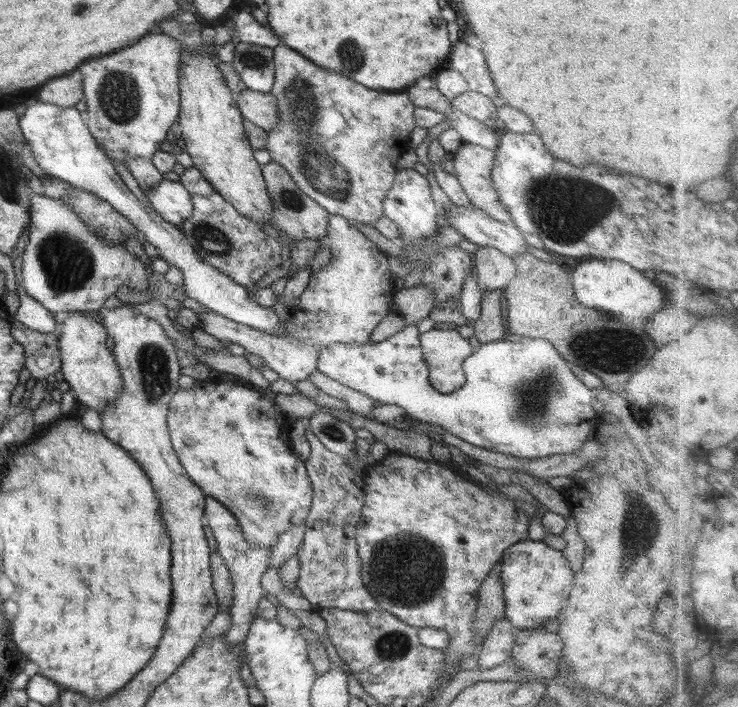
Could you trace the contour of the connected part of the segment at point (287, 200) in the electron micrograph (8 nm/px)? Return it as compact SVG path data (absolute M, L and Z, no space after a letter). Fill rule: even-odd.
M276 161L261 165L261 171L273 202L273 214L271 214L271 224L277 230L283 230L289 237L297 240L314 239L320 241L327 235L329 216L331 215L325 208L322 208L314 199L310 198L292 180L289 172Z

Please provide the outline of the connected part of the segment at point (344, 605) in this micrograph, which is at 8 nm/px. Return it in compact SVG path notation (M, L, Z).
M311 428L304 431L310 445L310 457L305 468L314 497L306 518L306 531L298 547L300 572L299 594L320 608L352 612L370 612L379 608L361 577L361 560L356 542L356 525L364 504L363 475L356 474L342 456L328 450Z

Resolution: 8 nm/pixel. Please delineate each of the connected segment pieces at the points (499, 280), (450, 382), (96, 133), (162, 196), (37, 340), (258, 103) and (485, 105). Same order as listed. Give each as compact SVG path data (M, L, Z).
M480 247L477 251L473 254L473 272L484 291L502 290L514 280L517 266L513 258L494 247Z
M432 329L419 333L423 359L429 368L429 381L441 393L454 392L468 377L467 358L475 351L456 329Z
M149 34L138 44L108 54L104 58L90 59L80 64L77 76L83 84L83 100L88 110L82 115L90 129L94 140L105 148L107 156L113 156L125 165L126 159L142 157L150 159L152 154L160 150L159 144L166 140L168 131L180 115L180 67L182 44L168 34Z
M162 179L158 184L144 191L151 208L164 220L180 226L192 216L191 192L180 181Z
M12 322L11 335L23 346L25 369L31 374L32 383L43 378L51 380L59 374L61 358L56 332L39 333L21 322Z
M245 88L240 93L233 93L233 99L237 102L243 119L265 129L267 133L271 131L270 128L278 125L277 98L272 93Z
M468 89L460 96L453 98L451 104L454 109L482 122L488 128L495 129L494 122L498 119L497 108L499 103L493 99Z

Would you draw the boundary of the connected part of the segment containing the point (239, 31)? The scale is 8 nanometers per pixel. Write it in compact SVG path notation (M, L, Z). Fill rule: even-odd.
M244 10L234 13L229 24L234 39L246 44L256 44L272 49L279 46L280 40L278 40L270 26L262 25L250 13L250 11Z

